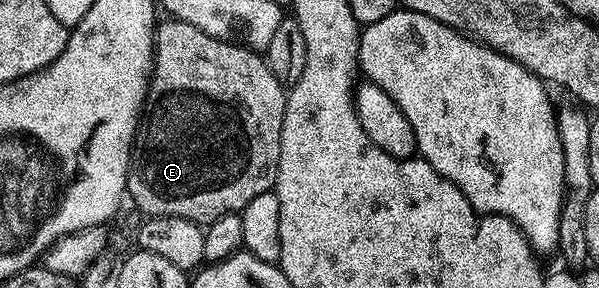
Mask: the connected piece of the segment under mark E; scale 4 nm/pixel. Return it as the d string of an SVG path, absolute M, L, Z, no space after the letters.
M163 19L155 31L155 55L151 80L127 172L127 193L143 215L184 217L206 227L221 215L239 213L257 195L275 188L281 159L281 127L285 123L287 93L256 50L232 45L205 35L184 21Z

